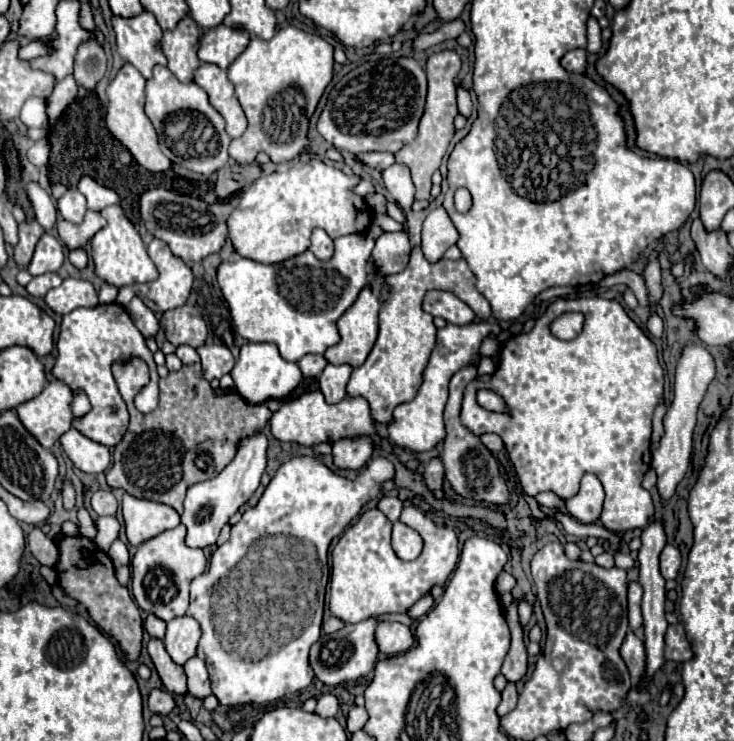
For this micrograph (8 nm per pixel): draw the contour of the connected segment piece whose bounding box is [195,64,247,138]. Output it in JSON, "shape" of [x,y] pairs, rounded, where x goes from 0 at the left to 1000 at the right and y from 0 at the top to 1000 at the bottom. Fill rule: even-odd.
{"shape":[[[274,86],[266,94],[266,111],[279,121],[287,143],[304,157],[309,167],[309,181],[315,186],[326,186],[337,173],[337,159],[317,127],[317,113],[312,111],[309,97],[298,89]]]}

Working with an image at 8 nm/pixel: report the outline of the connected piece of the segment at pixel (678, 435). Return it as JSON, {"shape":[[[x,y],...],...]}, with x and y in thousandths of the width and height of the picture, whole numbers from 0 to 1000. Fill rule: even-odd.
{"shape":[[[933,467],[931,480],[922,491],[922,507],[920,507],[920,524],[917,524],[917,545],[906,559],[906,586],[901,591],[901,599],[895,607],[890,607],[887,613],[887,629],[895,637],[895,664],[901,669],[901,677],[909,677],[917,667],[922,653],[931,648],[933,634],[936,634],[936,623],[939,623],[939,613],[941,613],[941,586],[947,578],[947,559],[950,559],[950,548],[955,545],[960,526],[966,521],[966,516],[974,507],[974,491],[969,478],[960,472],[960,467]]]}

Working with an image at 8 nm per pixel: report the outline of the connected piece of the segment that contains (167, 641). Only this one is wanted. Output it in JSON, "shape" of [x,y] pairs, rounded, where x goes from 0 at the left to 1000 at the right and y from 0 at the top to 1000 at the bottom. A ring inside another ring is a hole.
{"shape":[[[247,831],[228,839],[222,869],[228,883],[236,888],[236,893],[249,899],[257,888],[266,885],[271,858],[274,858],[271,842],[257,831]]]}

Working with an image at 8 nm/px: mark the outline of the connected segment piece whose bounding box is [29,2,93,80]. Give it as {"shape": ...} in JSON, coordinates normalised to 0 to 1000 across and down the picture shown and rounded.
{"shape":[[[80,3],[78,13],[78,35],[75,49],[56,54],[59,62],[69,65],[69,73],[50,76],[40,81],[40,89],[48,94],[61,94],[75,108],[83,108],[94,100],[99,100],[99,84],[105,65],[127,51],[124,40],[116,40],[108,32],[110,24],[110,5],[108,3]]]}

